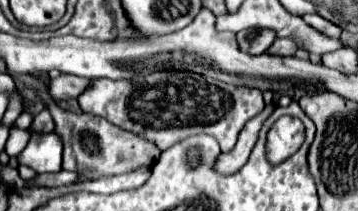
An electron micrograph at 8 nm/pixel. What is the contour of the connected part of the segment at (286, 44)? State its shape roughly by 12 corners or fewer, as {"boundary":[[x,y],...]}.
{"boundary":[[275,39],[267,53],[295,55],[297,43],[293,39]]}

